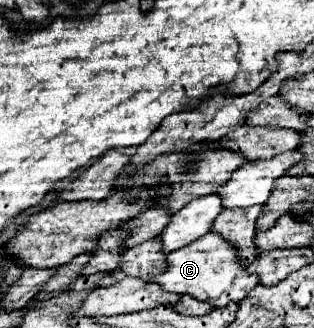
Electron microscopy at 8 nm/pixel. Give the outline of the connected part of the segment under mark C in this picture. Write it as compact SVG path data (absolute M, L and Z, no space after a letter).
M208 233L192 241L192 245L168 253L168 269L152 281L162 285L166 291L190 293L192 297L198 297L212 307L226 307L230 301L240 301L242 297L246 297L260 283L260 277L256 273L246 271L246 265L242 263L238 253L240 251L234 243L224 241L218 233Z

